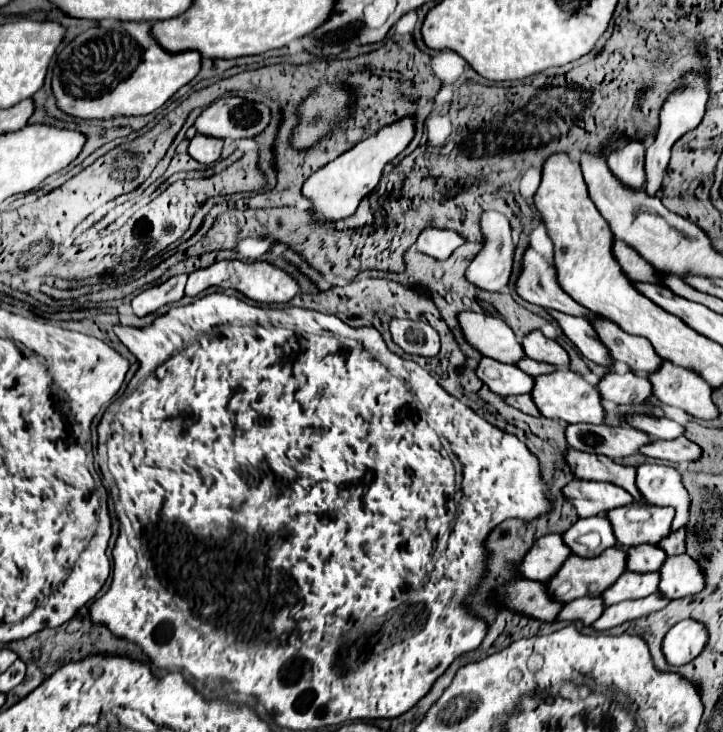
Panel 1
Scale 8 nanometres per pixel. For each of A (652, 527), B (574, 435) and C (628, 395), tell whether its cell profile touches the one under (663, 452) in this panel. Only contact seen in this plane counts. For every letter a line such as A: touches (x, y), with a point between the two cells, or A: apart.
A: apart
B: touches (645, 445)
C: apart

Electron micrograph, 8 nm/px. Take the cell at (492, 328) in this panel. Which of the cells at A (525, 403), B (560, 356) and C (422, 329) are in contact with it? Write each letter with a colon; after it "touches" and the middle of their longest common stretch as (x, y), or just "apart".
A: apart
B: touches (523, 349)
C: apart

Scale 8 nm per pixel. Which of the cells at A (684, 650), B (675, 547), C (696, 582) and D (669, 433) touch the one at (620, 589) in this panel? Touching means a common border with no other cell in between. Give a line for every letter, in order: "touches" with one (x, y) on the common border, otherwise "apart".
A: apart
B: apart
C: touches (659, 581)
D: apart

